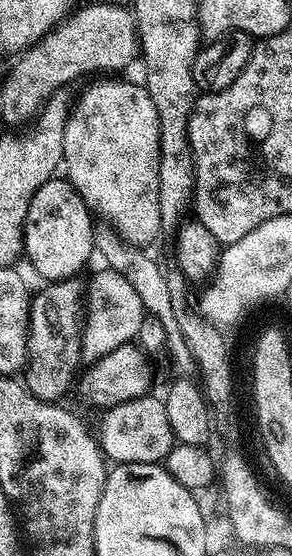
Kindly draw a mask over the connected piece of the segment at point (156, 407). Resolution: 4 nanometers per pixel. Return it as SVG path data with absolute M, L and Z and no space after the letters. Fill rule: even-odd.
M145 395L143 397L135 397L130 399L126 403L118 403L114 407L103 410L102 416L104 417L100 421L100 433L98 429L98 440L100 443L101 450L109 462L121 465L122 463L160 463L163 462L164 458L167 457L172 446L174 444L174 438L172 432L170 431L170 419L166 416L166 407L164 406L163 400L159 396L152 397L153 395Z

